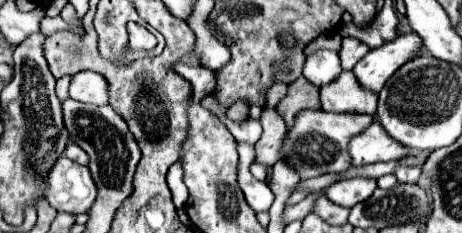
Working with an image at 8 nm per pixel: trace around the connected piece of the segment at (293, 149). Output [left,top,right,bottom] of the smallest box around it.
[282,110,374,180]

